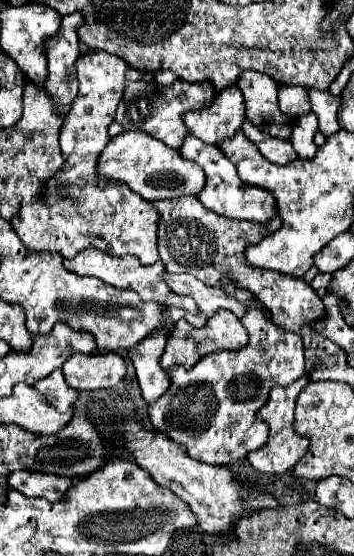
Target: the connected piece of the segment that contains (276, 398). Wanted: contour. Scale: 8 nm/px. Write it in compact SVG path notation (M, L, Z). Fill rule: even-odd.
M308 377L298 379L296 383L288 385L286 389L284 387L274 387L272 393L270 393L270 401L258 411L258 417L270 425L270 437L268 437L268 443L260 451L254 451L252 455L248 455L248 461L252 463L254 469L258 469L262 473L284 473L284 471L292 469L306 455L310 441L302 435L298 435L296 429L294 429L296 397L306 385L308 385ZM300 383L302 383L302 387L300 387Z

